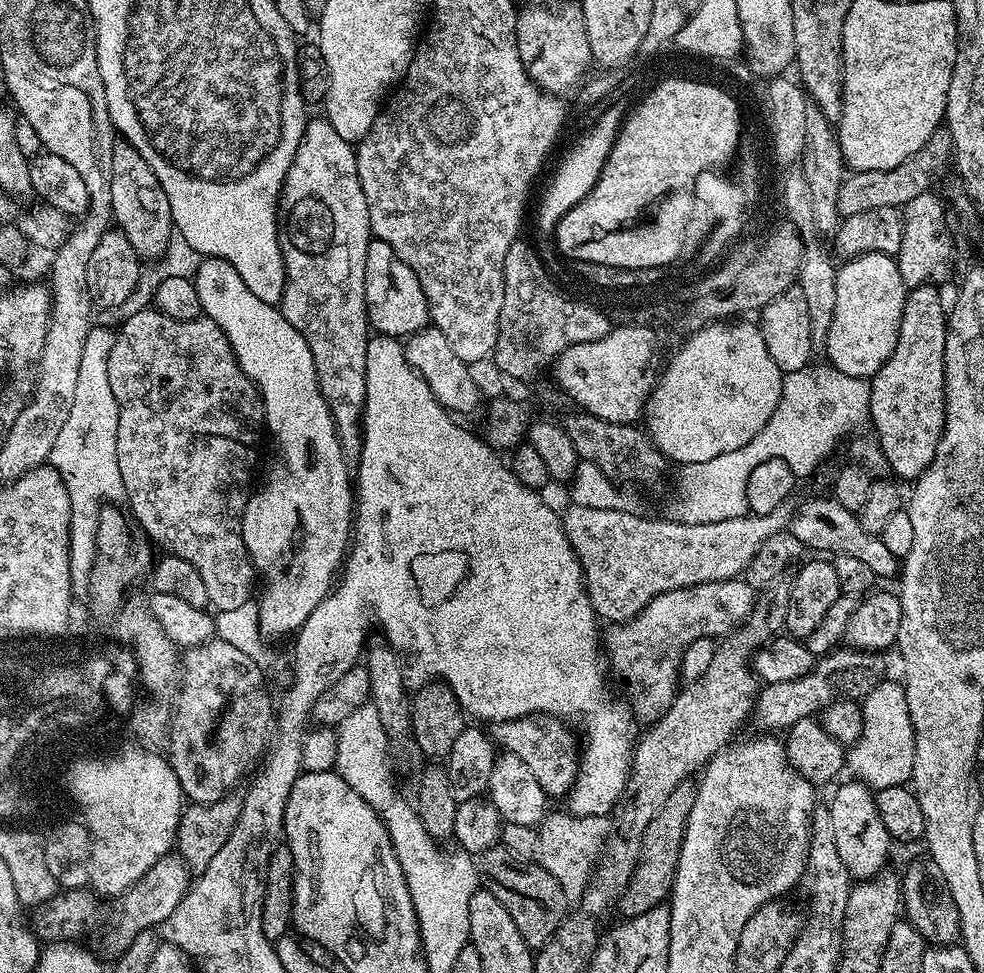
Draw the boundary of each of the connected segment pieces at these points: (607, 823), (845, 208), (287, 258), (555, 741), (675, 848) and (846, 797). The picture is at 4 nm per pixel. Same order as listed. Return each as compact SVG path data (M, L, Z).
M567 810L545 815L538 828L540 834L540 855L538 863L554 878L566 894L569 902L579 902L592 881L597 864L601 863L604 849L614 831L614 824L608 816L574 816Z
M947 126L937 128L934 135L922 146L906 158L906 162L898 162L890 170L853 171L843 180L839 189L837 209L844 216L853 216L865 210L882 209L884 206L903 209L911 199L918 198L918 194L933 191L940 180L940 175L953 163L952 135Z
M312 118L308 121L304 137L298 146L298 154L294 156L294 162L290 164L290 170L280 191L278 223L280 225L280 249L284 259L284 275L286 277L284 295L280 297L278 307L284 313L286 322L290 322L290 326L294 326L294 330L298 330L298 334L302 334L302 338L306 338L306 346L310 346L310 354L314 354L318 384L330 406L330 414L336 423L336 432L340 436L344 459L349 462L356 462L359 461L361 455L360 441L364 422L364 403L367 400L367 358L370 325L368 323L368 299L366 298L366 262L374 237L370 226L370 210L366 206L366 194L362 190L362 182L358 178L356 148L353 141L344 138L327 118L321 118L321 120Z
M522 716L519 720L501 720L495 728L495 743L503 751L505 748L506 751L513 752L521 760L519 763L528 768L534 778L538 778L538 786L542 786L549 797L567 797L576 787L582 756L578 750L576 753L576 736L571 732L573 729L559 716Z
M691 779L682 781L678 790L674 790L674 794L666 798L666 806L662 806L662 810L654 814L654 822L650 822L650 827L644 835L644 854L641 862L630 878L628 887L624 889L624 895L620 897L618 912L621 912L621 917L641 916L651 908L661 907L671 897L678 870L678 858L682 854L682 842L690 812L696 801L696 789L697 785Z
M851 782L844 784L836 792L830 803L830 811L834 818L834 838L838 838L838 854L842 854L842 862L846 862L848 875L857 881L871 880L885 871L888 851L894 847L894 841L888 835L888 828L882 822L876 810L876 797L873 789L867 784Z

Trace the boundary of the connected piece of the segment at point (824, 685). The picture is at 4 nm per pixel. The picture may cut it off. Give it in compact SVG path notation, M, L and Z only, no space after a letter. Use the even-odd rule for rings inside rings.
M836 648L819 657L804 676L786 682L766 684L756 698L753 708L755 719L764 723L765 731L787 730L796 721L811 719L821 713L835 700L857 699L870 690L883 675L884 659L879 653L865 652L863 649Z

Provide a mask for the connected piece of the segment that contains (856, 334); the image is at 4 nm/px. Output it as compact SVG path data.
M871 252L854 256L843 261L836 269L836 289L838 295L834 301L834 322L824 340L828 350L827 360L831 367L837 368L842 374L871 378L884 363L894 354L894 346L898 342L898 330L902 322L902 310L908 297L909 289L902 282L902 274L898 272L893 257L881 252Z

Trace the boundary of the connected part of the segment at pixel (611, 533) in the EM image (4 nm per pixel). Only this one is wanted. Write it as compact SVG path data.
M572 504L569 512L563 513L564 529L566 536L570 538L572 549L576 552L576 556L580 559L580 565L584 570L584 586L588 590L588 597L592 602L592 608L596 611L597 617L608 619L608 622L627 622L634 619L642 609L649 604L654 598L658 598L660 594L666 594L672 590L679 588L689 588L690 586L698 586L708 582L718 582L719 580L734 580L741 574L747 573L748 564L758 554L758 550L762 550L762 546L766 542L766 538L770 538L774 534L785 531L791 525L794 515L793 509L788 504L778 506L778 510L774 510L765 516L754 516L745 514L738 518L730 518L726 522L710 522L709 524L684 524L681 520L675 518L667 518L668 520L655 520L652 516L639 516L636 512L628 512L624 508L595 508L594 506L582 506L581 504Z

